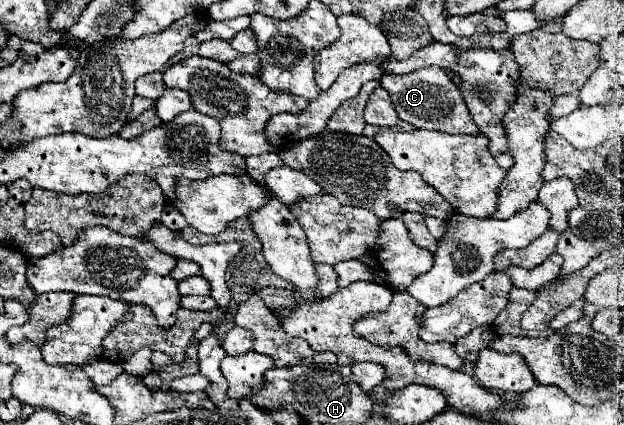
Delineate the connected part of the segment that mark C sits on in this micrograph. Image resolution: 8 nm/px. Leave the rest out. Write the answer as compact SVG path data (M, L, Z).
M424 67L406 75L382 75L380 85L390 93L392 105L398 117L414 127L426 127L428 131L444 131L444 133L480 133L468 107L464 105L464 97L460 89L452 83L448 73L440 67Z

